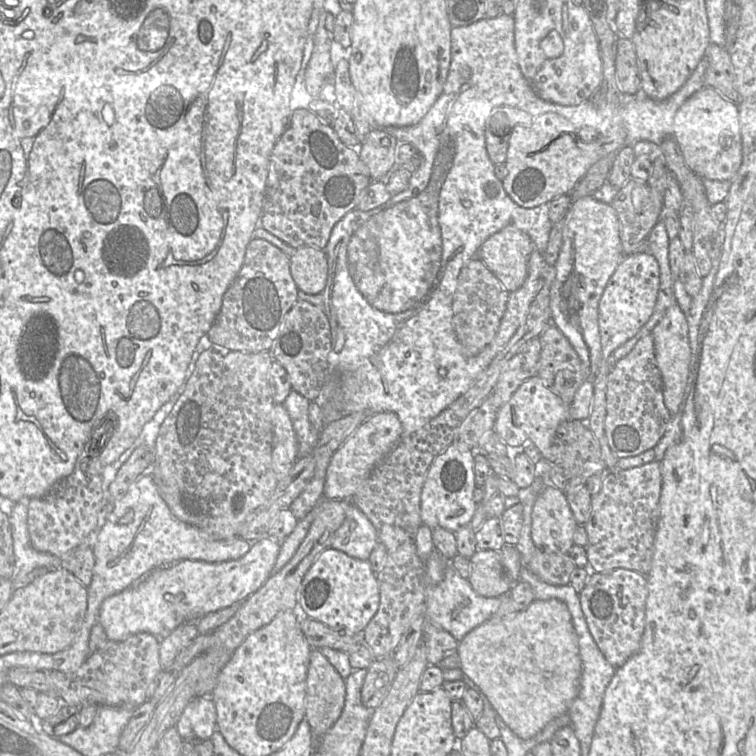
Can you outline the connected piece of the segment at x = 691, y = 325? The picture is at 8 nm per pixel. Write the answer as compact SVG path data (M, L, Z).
M712 266L711 271L702 279L699 293L692 298L692 303L687 317L689 344L692 355L698 353L700 343L700 324L704 318L705 308L708 304L713 283L719 266Z

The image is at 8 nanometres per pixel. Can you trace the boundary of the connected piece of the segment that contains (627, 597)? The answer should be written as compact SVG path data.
M624 568L611 572L591 572L579 593L588 629L606 660L615 668L621 667L640 648L645 629L647 596L647 577Z

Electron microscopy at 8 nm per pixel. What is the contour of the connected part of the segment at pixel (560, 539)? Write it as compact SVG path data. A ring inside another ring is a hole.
M553 485L545 486L532 510L531 538L534 545L542 550L567 554L574 545L577 525L566 493Z

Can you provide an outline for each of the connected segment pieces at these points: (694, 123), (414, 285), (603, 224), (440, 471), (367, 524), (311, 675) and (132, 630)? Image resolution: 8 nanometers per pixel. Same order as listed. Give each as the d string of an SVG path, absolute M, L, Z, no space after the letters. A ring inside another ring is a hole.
M704 86L695 92L677 111L674 138L687 167L701 179L731 181L742 163L742 139L738 105L725 99L718 91Z
M505 14L483 18L468 26L452 27L448 76L442 93L428 113L411 126L374 129L386 131L399 143L414 145L422 154L423 163L410 175L404 191L372 210L351 210L331 231L324 249L328 275L321 294L323 311L331 330L328 364L330 373L339 375L340 388L334 394L335 381L328 379L320 397L315 400L321 408L329 401L333 409L344 411L346 415L361 413L372 416L392 412L401 422L402 436L410 435L465 394L525 321L530 305L547 276L544 253L553 224L549 219L548 204L523 208L504 190L486 150L486 121L491 111L500 106L518 108L534 118L548 112L556 113L570 121L576 129L593 127L599 133L601 126L610 128L611 120L588 117L583 115L586 111L583 107L563 106L538 97L519 68L514 32L513 15ZM506 226L514 226L528 234L536 249L530 255L525 282L518 290L509 293L494 339L477 356L466 357L452 325L457 279L462 268L476 257L485 240Z
M586 196L572 203L563 227L562 246L550 289L551 323L569 340L593 382L602 358L598 306L603 291L624 258L619 221L611 204Z
M453 443L437 456L427 472L420 499L422 525L432 530L441 527L451 532L468 526L477 504L473 500L475 488L474 456L464 443Z
M351 499L349 501L345 519L333 535L330 548L366 561L378 542L378 530Z
M312 649L306 677L305 718L315 738L336 722L345 703L345 679L318 649Z
M266 535L256 541L249 542L253 542L250 550L236 560L220 563L182 560L151 570L143 581L106 598L100 607L97 623L103 627L107 639L110 641L122 641L140 632L150 633L161 639L181 624L196 622L209 613L229 607L234 603L242 603L256 592L273 573L282 541L277 541Z

